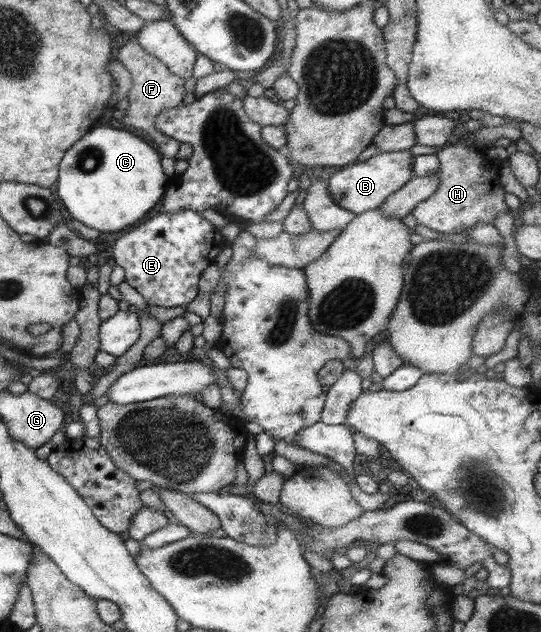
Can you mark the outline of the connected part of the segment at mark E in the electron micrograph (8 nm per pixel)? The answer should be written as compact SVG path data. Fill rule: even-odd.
M156 210L151 220L135 226L115 240L111 256L124 271L124 281L131 285L147 305L173 308L186 306L197 296L199 276L214 263L215 256L227 246L220 231L192 210L175 213Z

